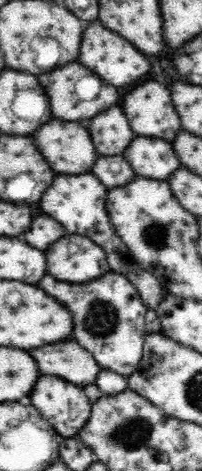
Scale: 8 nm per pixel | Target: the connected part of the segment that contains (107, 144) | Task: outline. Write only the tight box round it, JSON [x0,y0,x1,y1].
[89,107,135,155]

